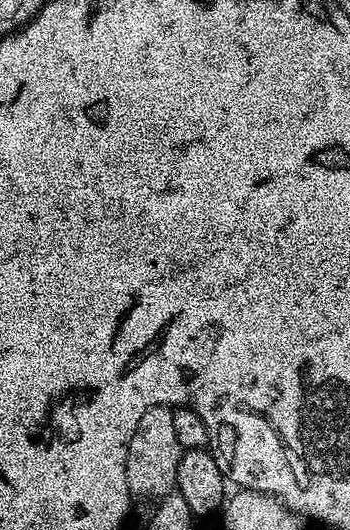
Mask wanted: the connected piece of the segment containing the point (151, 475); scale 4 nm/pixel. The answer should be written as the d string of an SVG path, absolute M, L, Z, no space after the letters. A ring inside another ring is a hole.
M153 406L140 416L140 424L130 441L130 459L126 461L126 479L131 495L138 498L161 500L167 494L175 493L178 484L178 469L184 453L176 440L173 426L174 410L169 406Z

